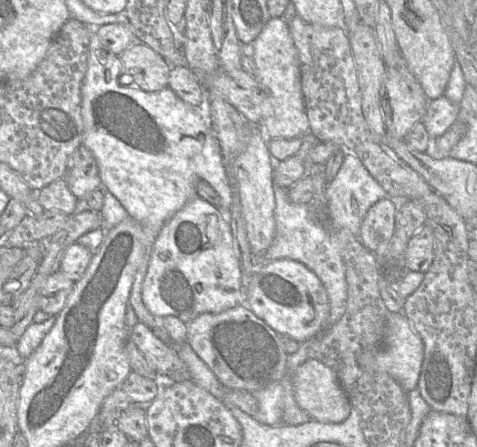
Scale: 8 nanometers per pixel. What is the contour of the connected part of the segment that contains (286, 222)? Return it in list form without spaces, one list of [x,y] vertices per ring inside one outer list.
[[[347,153],[336,177],[328,184],[326,198],[330,212],[330,226],[317,226],[308,215],[307,205],[293,203],[288,190],[273,184],[275,194],[275,237],[266,251],[267,261],[291,259],[303,263],[323,284],[329,299],[326,329],[343,316],[348,298],[346,269],[342,250],[350,238],[359,238],[360,226],[367,211],[379,200],[389,197],[371,176],[355,153]]]

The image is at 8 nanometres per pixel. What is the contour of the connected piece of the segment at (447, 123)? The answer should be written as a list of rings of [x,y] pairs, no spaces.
[[[442,95],[430,100],[422,119],[426,131],[432,139],[442,136],[458,120],[460,105],[452,103]]]

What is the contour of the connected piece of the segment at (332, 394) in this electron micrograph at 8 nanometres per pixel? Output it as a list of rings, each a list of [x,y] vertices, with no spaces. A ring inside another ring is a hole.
[[[307,359],[295,371],[293,388],[297,404],[312,418],[323,423],[342,423],[350,416],[352,405],[335,372],[316,359]]]

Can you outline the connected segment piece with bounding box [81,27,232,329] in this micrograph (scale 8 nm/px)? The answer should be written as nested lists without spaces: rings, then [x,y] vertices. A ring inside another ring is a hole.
[[[89,27],[88,67],[81,86],[82,145],[92,152],[96,160],[102,182],[101,188],[113,194],[126,209],[129,216],[140,223],[143,228],[146,237],[146,251],[134,277],[129,304],[134,309],[139,322],[153,329],[161,323],[145,307],[142,298],[142,285],[147,274],[153,246],[160,230],[190,199],[197,196],[195,187],[198,180],[206,181],[219,194],[221,205],[218,209],[229,222],[232,190],[224,169],[221,148],[212,130],[207,91],[203,104],[192,106],[180,99],[169,87],[156,92],[145,92],[134,84],[120,85],[120,76],[126,74],[122,74],[121,59],[108,51],[101,43],[96,32],[97,28],[99,27]],[[96,50],[107,52],[104,57],[104,64],[100,63]]]

